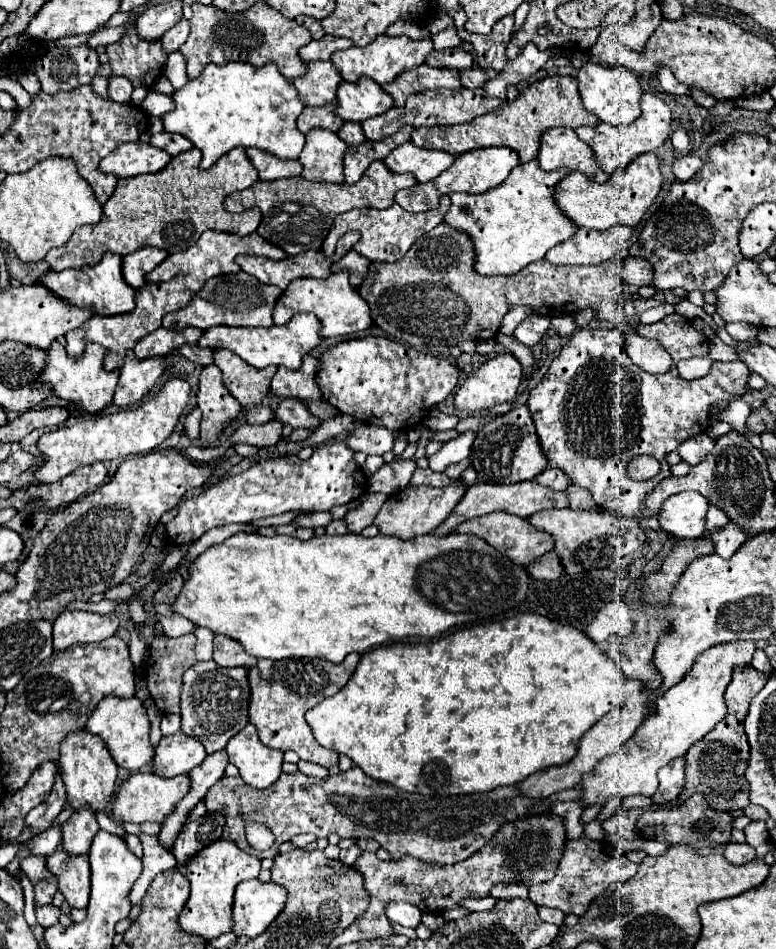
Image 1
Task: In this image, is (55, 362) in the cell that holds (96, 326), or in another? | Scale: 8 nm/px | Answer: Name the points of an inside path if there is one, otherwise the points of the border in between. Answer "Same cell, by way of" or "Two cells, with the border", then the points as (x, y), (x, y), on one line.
Two cells, with the border (65, 346), (67, 355), (75, 359), (83, 354), (84, 348), (89, 343), (103, 346), (107, 350), (103, 367), (107, 370)

